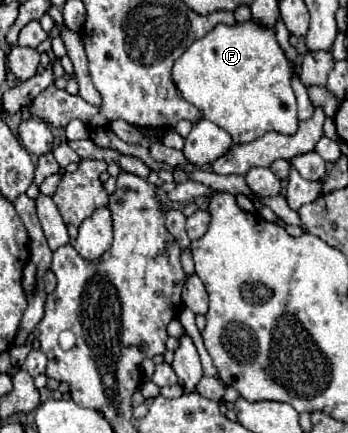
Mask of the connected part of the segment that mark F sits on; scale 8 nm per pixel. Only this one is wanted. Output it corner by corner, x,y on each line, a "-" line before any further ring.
248,20
234,26
218,24
204,38
198,38
174,62
172,80
182,96
202,112
202,118
226,130
234,144
246,144
266,132
296,132
296,96
290,86
294,72
296,66
280,48
276,32

